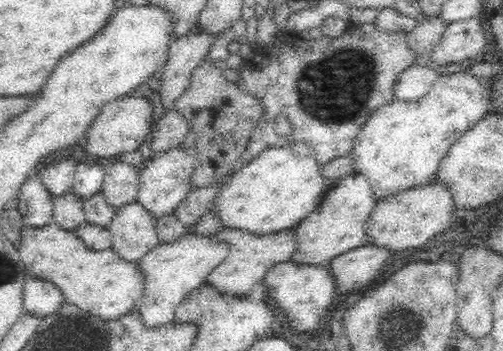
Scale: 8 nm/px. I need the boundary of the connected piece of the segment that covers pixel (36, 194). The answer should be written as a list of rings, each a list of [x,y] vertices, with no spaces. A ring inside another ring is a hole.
[[[39,177],[27,179],[18,197],[22,220],[25,226],[41,227],[48,225],[53,217],[52,198],[48,196]]]

